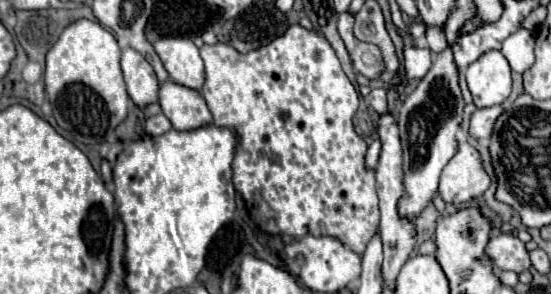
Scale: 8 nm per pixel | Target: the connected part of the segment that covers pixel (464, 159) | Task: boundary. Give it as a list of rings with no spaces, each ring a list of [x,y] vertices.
[[[459,142],[459,152],[453,156],[447,168],[443,168],[439,182],[443,200],[459,206],[473,198],[481,198],[489,186],[491,178],[483,168],[481,154],[469,142]]]

